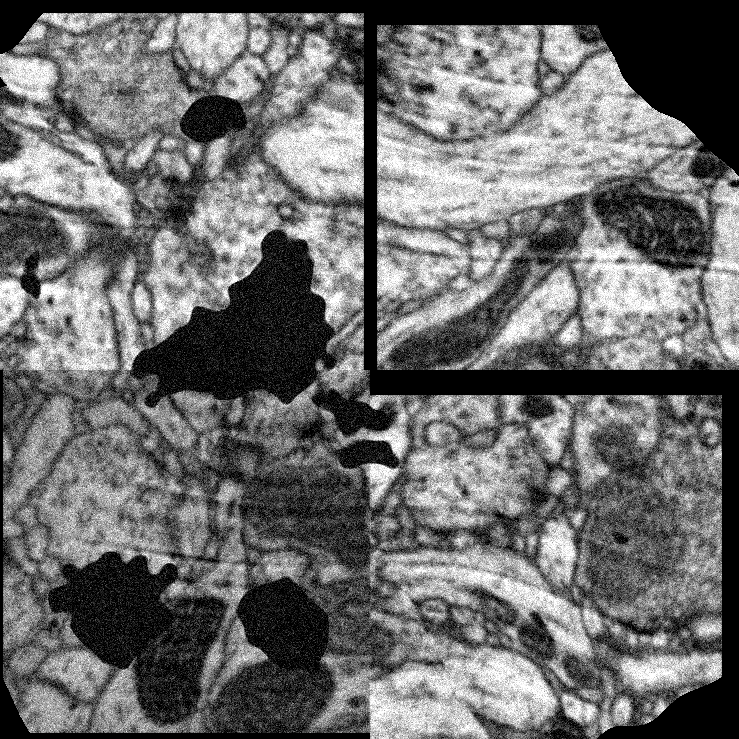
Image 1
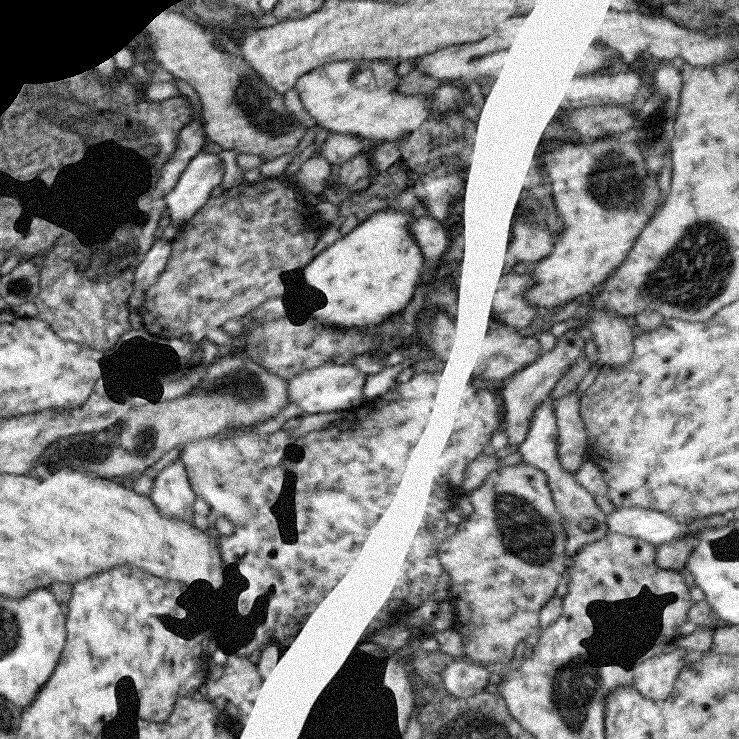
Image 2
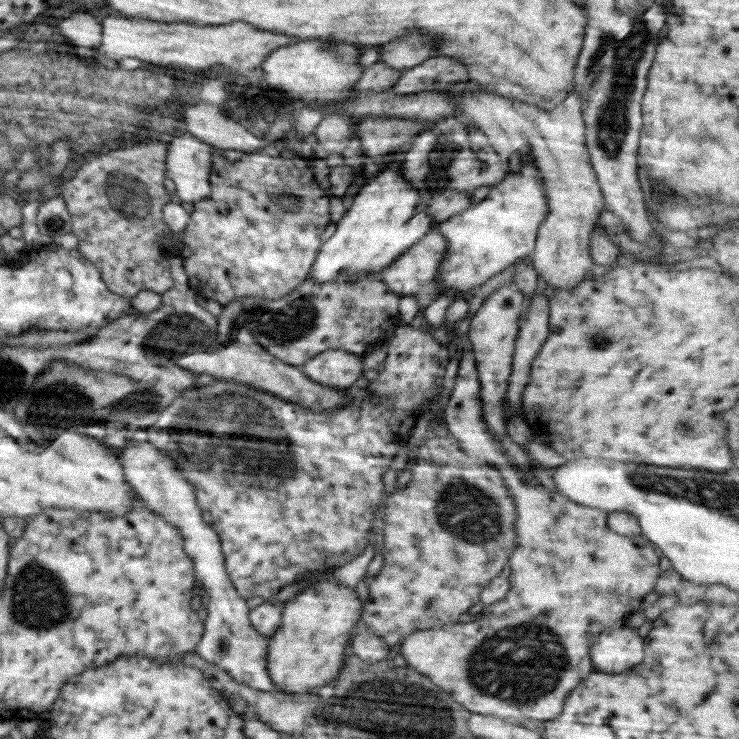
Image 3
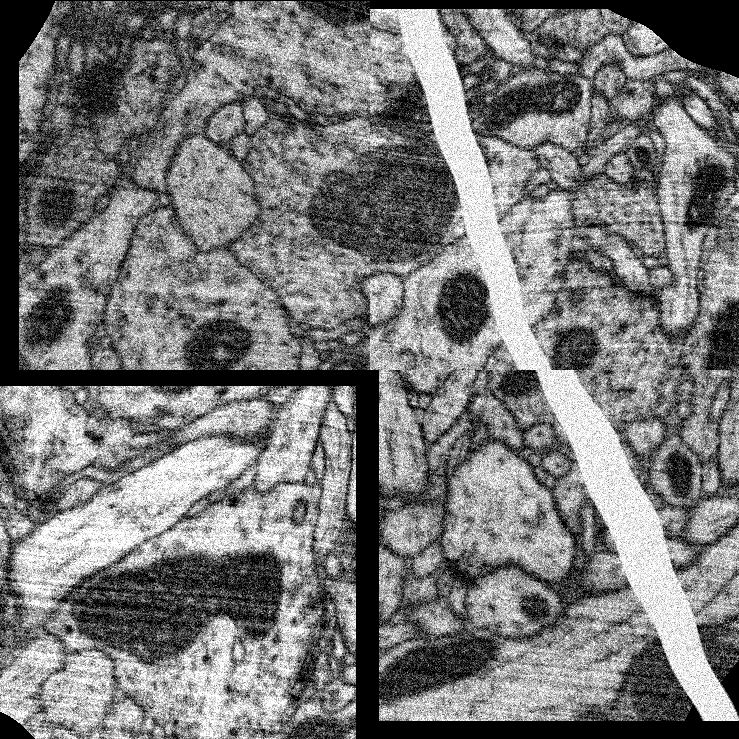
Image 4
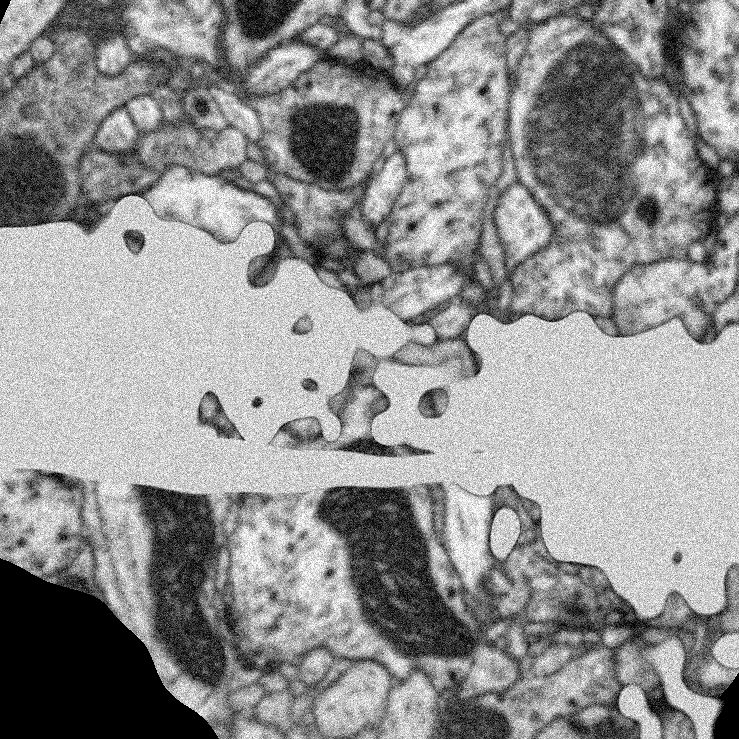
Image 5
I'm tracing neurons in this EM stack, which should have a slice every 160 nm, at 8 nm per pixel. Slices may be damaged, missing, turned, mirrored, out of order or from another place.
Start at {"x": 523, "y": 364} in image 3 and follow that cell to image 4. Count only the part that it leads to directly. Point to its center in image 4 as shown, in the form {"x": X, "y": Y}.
{"x": 384, "y": 575}

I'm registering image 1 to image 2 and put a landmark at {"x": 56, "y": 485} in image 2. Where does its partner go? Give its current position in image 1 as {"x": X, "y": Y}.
{"x": 590, "y": 175}

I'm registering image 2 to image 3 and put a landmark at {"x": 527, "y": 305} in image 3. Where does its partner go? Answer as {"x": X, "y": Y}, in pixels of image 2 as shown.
{"x": 570, "y": 350}

